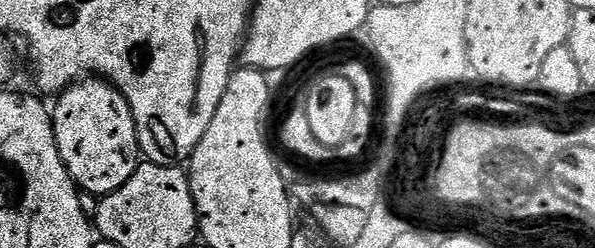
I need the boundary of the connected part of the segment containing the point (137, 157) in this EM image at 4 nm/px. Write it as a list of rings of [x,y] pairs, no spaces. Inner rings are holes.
[[[80,79],[75,85],[69,85],[55,101],[56,109],[54,105],[51,110],[52,130],[72,180],[83,192],[98,198],[118,191],[142,161],[136,121],[128,100],[109,81]]]

